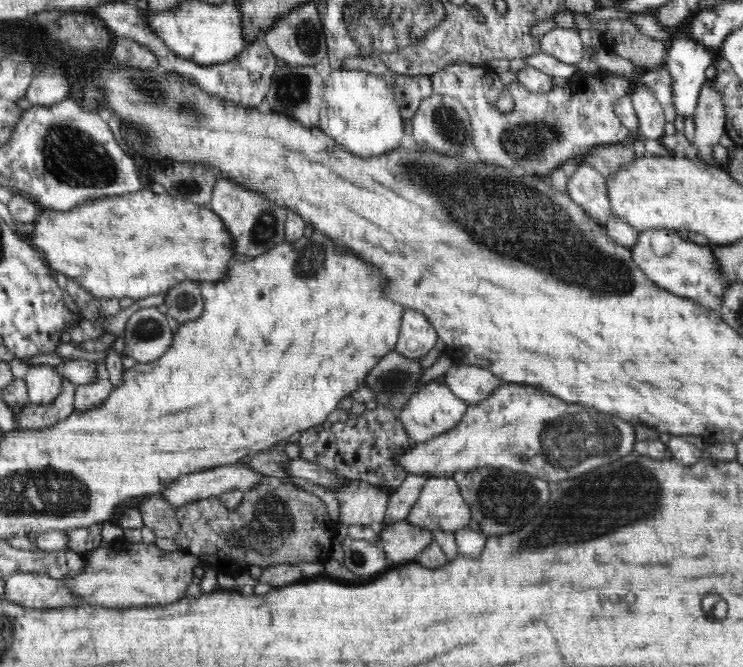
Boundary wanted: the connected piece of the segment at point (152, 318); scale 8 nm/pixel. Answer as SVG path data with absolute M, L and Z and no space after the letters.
M157 307L141 308L128 318L119 348L139 363L160 358L172 344L173 331Z

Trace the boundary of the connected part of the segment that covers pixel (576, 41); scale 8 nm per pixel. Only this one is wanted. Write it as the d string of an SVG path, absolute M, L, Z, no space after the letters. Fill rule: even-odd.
M553 28L540 38L542 52L552 55L564 64L576 64L582 60L583 48L580 29Z

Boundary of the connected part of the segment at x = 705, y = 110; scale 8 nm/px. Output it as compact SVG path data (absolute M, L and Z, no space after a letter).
M712 81L702 84L698 102L693 112L695 126L695 146L697 156L712 165L718 165L713 157L712 147L725 142L726 109L720 91L713 86Z

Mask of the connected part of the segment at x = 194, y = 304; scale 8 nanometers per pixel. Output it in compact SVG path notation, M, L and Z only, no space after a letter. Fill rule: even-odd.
M182 282L166 291L167 314L179 323L198 318L203 311L203 294L199 282Z

